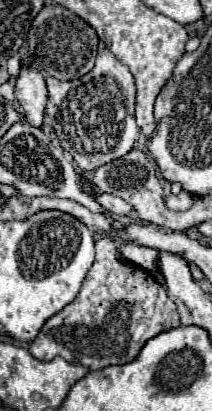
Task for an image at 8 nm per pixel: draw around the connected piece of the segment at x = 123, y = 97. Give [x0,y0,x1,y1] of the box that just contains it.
[46,48,140,172]

